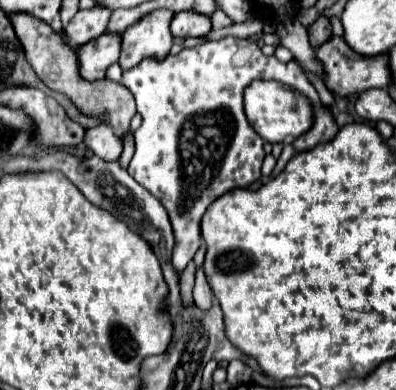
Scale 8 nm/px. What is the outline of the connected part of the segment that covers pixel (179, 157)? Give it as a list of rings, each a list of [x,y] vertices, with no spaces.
[[[235,36],[207,40],[205,44],[199,44],[195,48],[181,50],[177,56],[167,56],[163,62],[143,60],[137,68],[127,70],[125,78],[121,80],[121,84],[129,88],[135,96],[137,112],[143,116],[141,128],[133,132],[135,154],[127,170],[143,188],[147,188],[153,196],[161,200],[169,214],[175,234],[173,268],[177,274],[185,270],[185,266],[193,260],[203,242],[201,216],[205,214],[207,206],[221,194],[233,188],[247,188],[251,182],[261,178],[261,164],[265,158],[263,140],[243,116],[243,88],[253,80],[275,80],[295,88],[313,104],[319,102],[317,90],[295,60],[283,64],[275,56],[263,56],[257,44]]]

